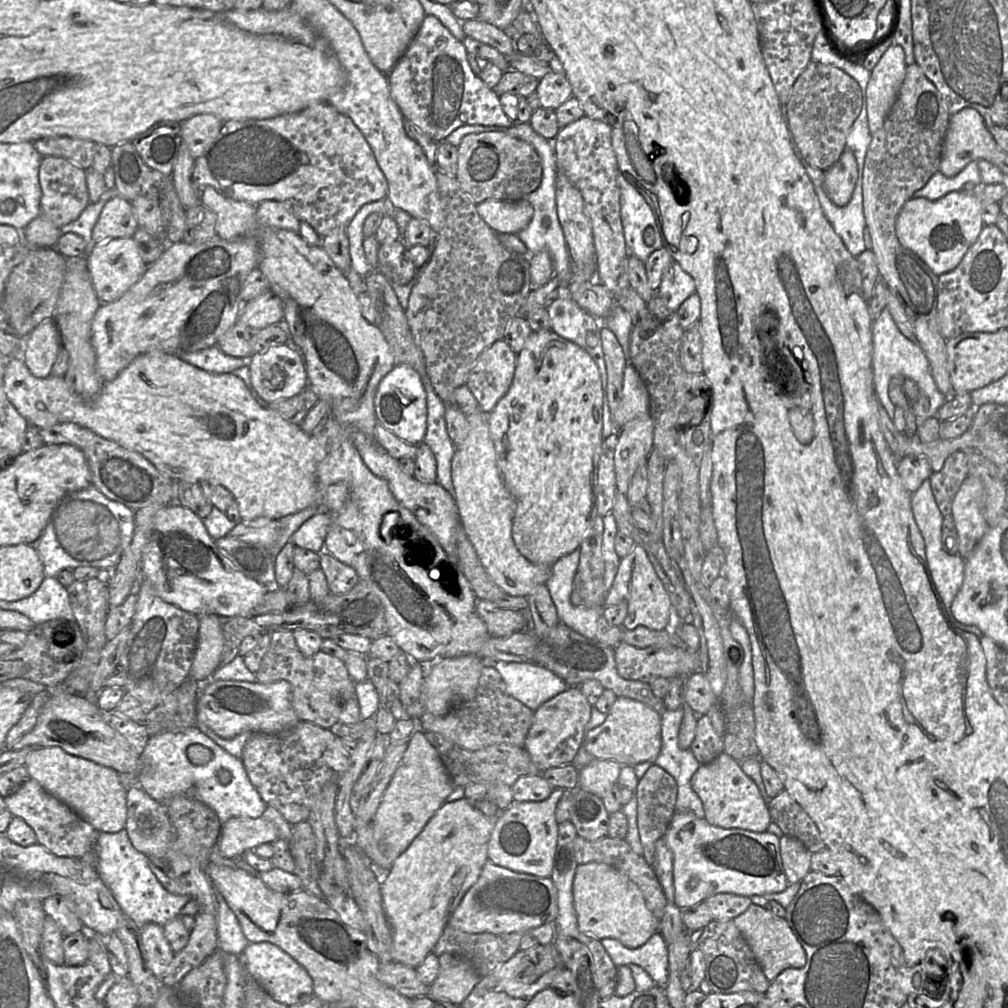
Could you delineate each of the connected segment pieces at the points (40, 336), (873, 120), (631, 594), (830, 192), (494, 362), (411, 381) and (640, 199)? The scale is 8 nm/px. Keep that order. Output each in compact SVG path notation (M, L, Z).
M53 317L45 318L23 340L22 358L33 376L45 378L50 375L60 348L57 324Z
M892 43L871 71L866 88L868 126L871 134L883 126L905 78L906 67L903 48Z
M638 544L627 556L620 559L613 584L606 593L604 607L616 605L624 600L628 604L627 615L622 625L624 629L633 630L638 626L644 626L652 630L664 630L671 627L672 620L676 621L670 597L645 549Z
M845 149L839 159L825 172L823 189L830 201L843 207L851 200L858 177L856 158Z
M504 340L496 341L478 357L466 385L484 413L491 413L509 391L516 361L517 354Z
M397 364L379 383L374 397L378 422L411 445L424 442L427 431L426 392L418 372L407 364Z
M619 172L617 177L620 189L620 216L625 243L629 254L636 256L643 263L650 254L663 246L654 213L642 194Z

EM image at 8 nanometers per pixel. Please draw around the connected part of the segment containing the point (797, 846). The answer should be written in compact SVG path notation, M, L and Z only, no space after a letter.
M783 835L780 838L780 854L788 884L799 883L811 871L812 853L798 839Z

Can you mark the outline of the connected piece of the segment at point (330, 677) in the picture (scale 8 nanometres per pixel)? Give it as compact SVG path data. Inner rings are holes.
M274 630L270 635L270 647L255 674L257 682L269 684L280 680L288 681L292 688L292 707L299 720L335 729L339 725L339 715L344 705L356 696L356 683L350 677L345 663L322 649L305 657L297 646L293 631Z

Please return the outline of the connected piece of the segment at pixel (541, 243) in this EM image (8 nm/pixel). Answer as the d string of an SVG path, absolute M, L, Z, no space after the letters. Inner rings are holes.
M514 122L510 127L484 126L484 125L464 125L455 129L445 138L445 142L458 147L464 136L482 132L504 132L512 137L523 140L531 144L537 151L542 162L542 180L536 190L527 195L526 200L533 205L534 213L528 226L521 230L517 236L526 246L529 256L541 251L548 251L554 264L554 275L562 285L563 293L566 292L571 281L573 270L572 260L569 255L568 246L564 238L562 226L558 219L556 206L556 175L557 167L553 144L533 130L529 122Z

